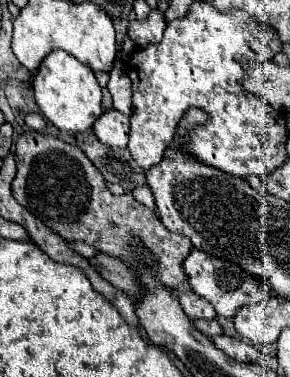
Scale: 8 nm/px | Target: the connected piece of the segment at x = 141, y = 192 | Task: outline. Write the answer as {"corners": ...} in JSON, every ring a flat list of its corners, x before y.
{"corners":[[136,187,134,189,134,193,132,193,138,201,142,201,148,209,152,209,152,211,156,211,156,203,154,203,154,195,152,195,152,191,148,189,148,187]]}

